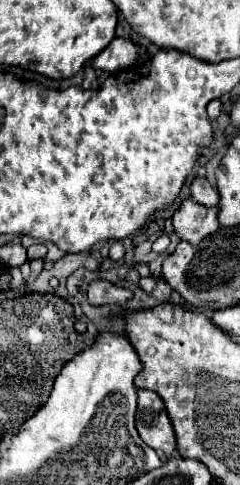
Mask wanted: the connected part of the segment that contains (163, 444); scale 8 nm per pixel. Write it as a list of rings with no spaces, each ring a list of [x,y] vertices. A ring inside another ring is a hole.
[[[139,391],[137,413],[135,413],[135,427],[143,443],[153,447],[155,451],[173,453],[177,443],[173,435],[173,427],[169,423],[165,405],[157,393]]]

